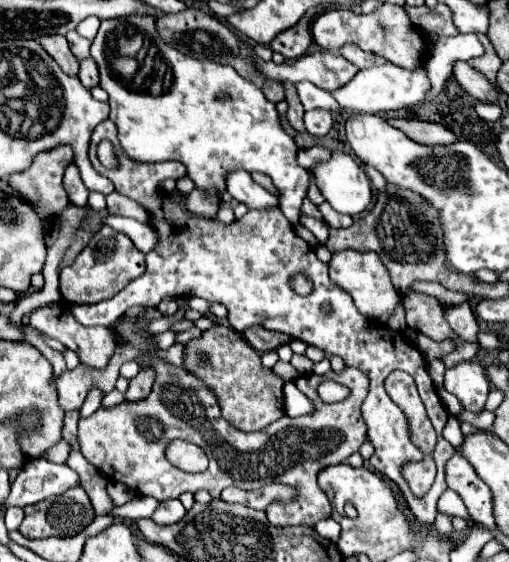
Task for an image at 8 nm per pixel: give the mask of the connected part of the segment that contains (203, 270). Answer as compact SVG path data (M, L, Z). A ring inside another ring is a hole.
M110 119L102 121L92 133L92 141L90 141L92 165L98 169L98 173L106 175L114 183L118 193L146 207L146 211L152 215L150 225L158 233L158 245L154 251L146 255L146 273L142 277L130 281L112 299L106 299L94 305L72 305L74 317L86 327L94 327L94 325L108 327L132 305L156 307L166 295L174 295L174 297L198 295L206 301L222 303L228 309L228 323L236 331L244 331L246 327L252 327L252 325L262 325L270 331L280 331L280 333L288 333L290 337L302 339L306 345L314 345L322 349L326 355L342 357L348 367L360 369L370 379L368 395L362 403L362 417L368 425L368 439L372 441L376 449L376 453L370 457L370 465L376 467L378 473L392 479L402 489L410 511L416 515L422 527L432 525L436 517L436 501L446 491L444 465L456 451L442 437L442 429L448 421L448 411L444 409L438 397L438 391L426 371L428 365L422 353L418 353L418 349L404 337L404 333L394 331L384 323L370 321L362 313L358 313L350 293L346 293L340 285L336 285L328 277L328 265L322 263L316 257L314 249L294 233L294 227L286 221L280 209L268 209L268 211L254 209L254 211L248 211L246 217L230 225L222 225L218 219L202 219L202 217L190 219L184 205L176 205L158 187L158 183L164 181L166 177L178 177L178 161L134 163L124 153L120 153L120 157L116 155L118 167L108 169L98 161L98 155L96 155L98 143L104 139L108 139L114 149L116 145L120 145L116 137L116 125ZM298 271L304 271L312 279L314 283L312 295L300 297L290 289L288 281ZM322 303L332 305L330 315L324 315L320 311ZM394 369L402 369L414 377L428 415L434 415L434 429L438 433L434 461L436 461L438 473L436 473L436 481L432 489L424 497L414 497L414 493L406 485L406 479L402 477L404 463L420 461L422 451L412 445L410 435L408 435L408 421L404 413L384 391L384 379Z

